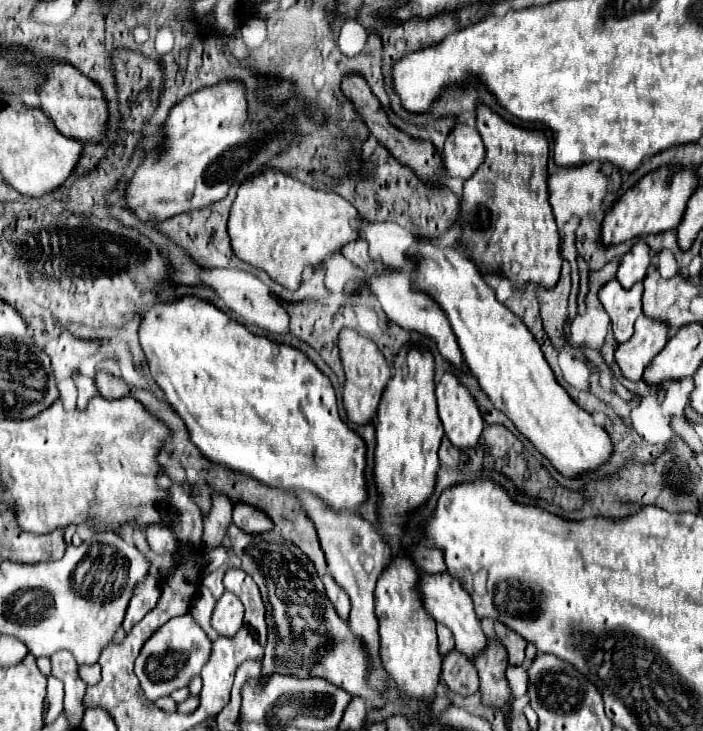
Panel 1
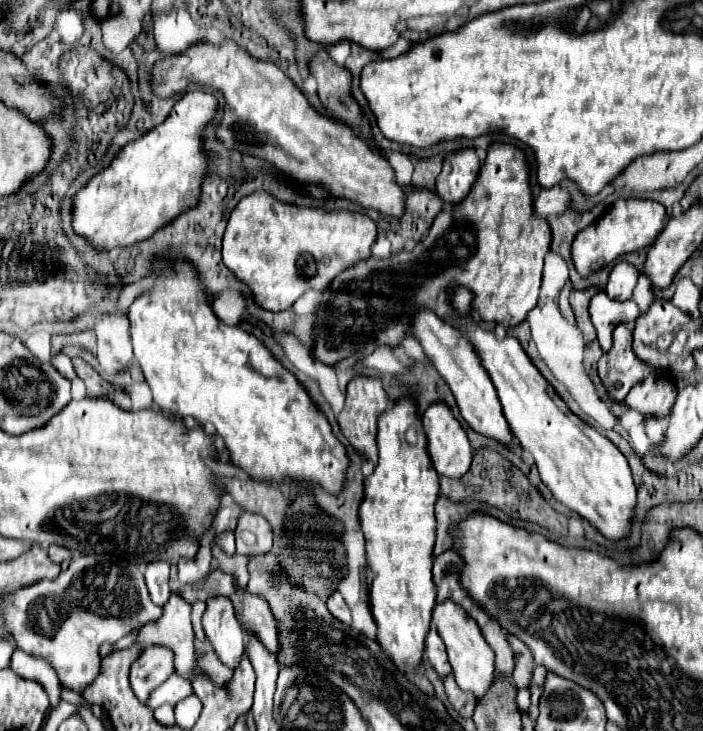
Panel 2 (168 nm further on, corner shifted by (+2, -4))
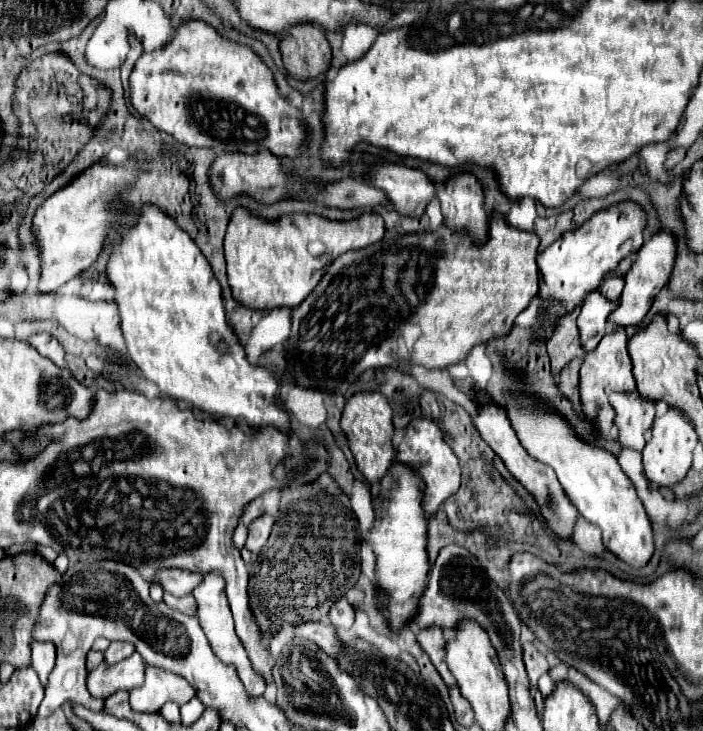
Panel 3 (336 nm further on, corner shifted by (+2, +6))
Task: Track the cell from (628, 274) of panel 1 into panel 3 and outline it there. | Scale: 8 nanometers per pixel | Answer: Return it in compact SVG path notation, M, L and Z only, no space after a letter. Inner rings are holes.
M608 277L602 285L600 285L600 291L604 297L608 297L610 301L618 301L620 295L622 295L622 289L624 289L624 277Z

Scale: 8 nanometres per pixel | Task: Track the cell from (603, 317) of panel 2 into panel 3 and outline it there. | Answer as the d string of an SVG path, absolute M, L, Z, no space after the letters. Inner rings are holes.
M592 291L584 299L582 311L578 315L578 329L580 329L582 347L586 351L594 351L598 347L600 339L606 335L608 317L618 305L620 305L618 301L606 299L600 291Z

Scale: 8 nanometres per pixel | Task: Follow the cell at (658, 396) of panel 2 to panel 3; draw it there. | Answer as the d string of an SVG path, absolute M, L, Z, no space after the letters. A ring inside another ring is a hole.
M638 391L612 393L610 403L614 403L618 441L622 447L642 451L646 445L646 435L656 417L656 401L640 397Z

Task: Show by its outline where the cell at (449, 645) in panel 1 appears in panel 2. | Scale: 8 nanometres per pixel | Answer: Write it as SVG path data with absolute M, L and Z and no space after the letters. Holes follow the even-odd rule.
M436 627L430 629L430 633L426 635L426 647L424 653L430 661L430 665L436 669L436 673L444 679L446 675L450 675L450 665L448 665L448 655L446 655L446 647L440 639L440 635L436 633Z

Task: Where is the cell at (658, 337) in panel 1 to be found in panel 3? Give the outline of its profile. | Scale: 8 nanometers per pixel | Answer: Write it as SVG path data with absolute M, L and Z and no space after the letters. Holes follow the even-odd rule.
M616 327L614 331L610 331L608 335L602 337L600 345L594 351L586 353L586 359L580 369L580 399L584 405L584 415L596 421L596 425L604 437L610 435L610 427L616 417L614 407L608 401L610 393L636 389L634 375L632 375L632 361L626 351L626 343L628 343L628 337L626 337L624 327Z

